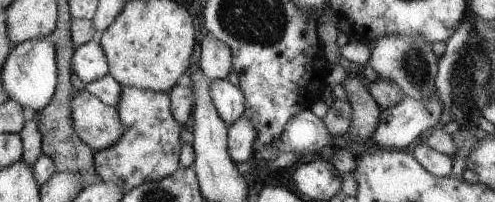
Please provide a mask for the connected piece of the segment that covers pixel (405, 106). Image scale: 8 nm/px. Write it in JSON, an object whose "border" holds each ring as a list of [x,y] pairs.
{"border":[[[436,93],[425,102],[406,97],[397,105],[382,109],[380,122],[370,137],[373,147],[382,150],[410,149],[421,133],[437,125],[441,117],[441,100]]]}

